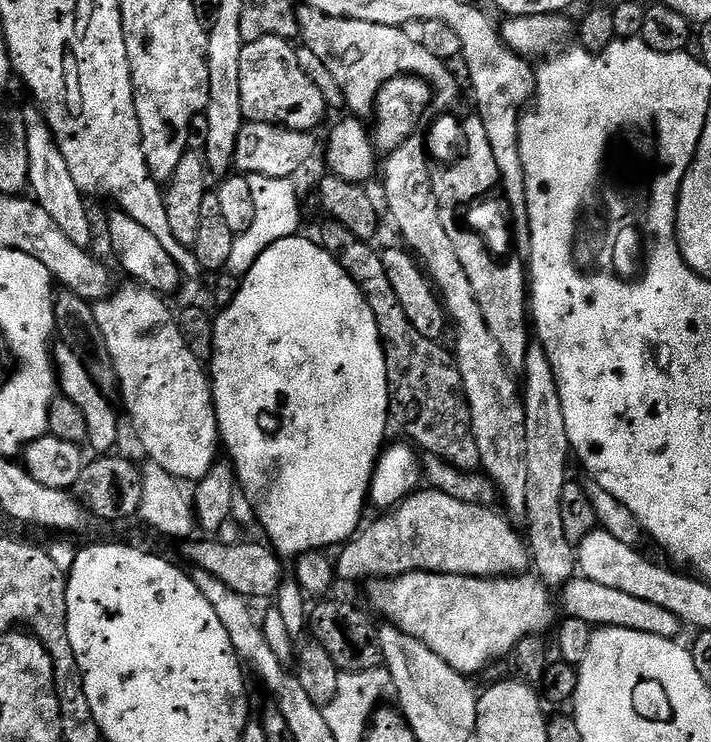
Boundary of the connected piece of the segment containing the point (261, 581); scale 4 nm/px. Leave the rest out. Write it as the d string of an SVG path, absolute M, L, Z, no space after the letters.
M204 538L187 544L184 552L193 563L192 566L206 570L214 575L224 585L230 586L240 596L255 600L254 598L273 597L279 591L284 582L282 577L283 561L279 555L267 545L252 544L250 542L238 542L236 544L224 544L216 538Z

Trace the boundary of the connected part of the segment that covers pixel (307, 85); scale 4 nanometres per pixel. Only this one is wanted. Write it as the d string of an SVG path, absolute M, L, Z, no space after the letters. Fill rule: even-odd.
M267 36L244 45L242 50L242 114L248 122L280 124L283 128L306 132L316 130L324 120L328 104L324 92L300 65L293 45L282 38Z

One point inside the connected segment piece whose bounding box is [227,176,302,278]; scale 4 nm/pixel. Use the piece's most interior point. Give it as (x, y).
(277, 204)

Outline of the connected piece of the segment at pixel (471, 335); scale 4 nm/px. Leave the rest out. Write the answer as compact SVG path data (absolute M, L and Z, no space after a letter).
M417 138L407 140L404 144L391 149L388 156L382 160L382 176L384 172L384 196L388 199L388 212L400 231L405 245L419 258L427 270L437 291L440 293L451 323L456 328L456 348L454 355L456 365L462 374L462 386L466 390L466 398L470 406L470 418L474 430L474 442L478 442L480 467L484 475L489 476L496 483L499 499L504 500L507 515L513 521L526 521L526 414L524 413L524 398L518 387L518 380L514 377L513 369L502 358L502 350L498 350L498 342L494 334L488 329L486 318L482 316L482 306L474 296L474 286L458 260L458 253L454 250L454 242L446 235L446 226L442 226L440 207L432 189L432 173L427 170L427 152L423 142Z

